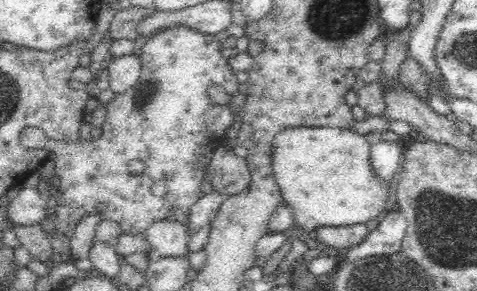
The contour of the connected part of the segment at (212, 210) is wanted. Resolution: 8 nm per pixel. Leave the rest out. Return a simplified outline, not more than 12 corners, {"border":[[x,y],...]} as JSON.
{"border":[[202,194],[190,206],[189,240],[211,225],[226,194]]}

